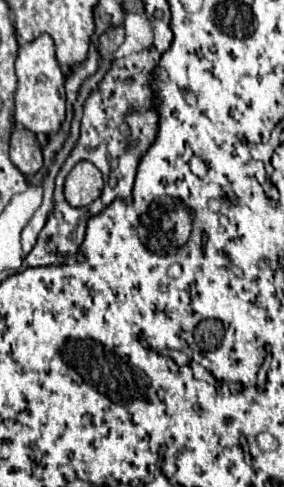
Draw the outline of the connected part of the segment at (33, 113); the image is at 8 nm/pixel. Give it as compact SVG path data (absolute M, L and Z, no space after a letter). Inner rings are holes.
M40 35L32 43L20 45L16 59L18 91L16 91L16 123L28 127L32 133L56 135L66 119L66 99L64 99L64 75L56 63L56 47L50 35Z

